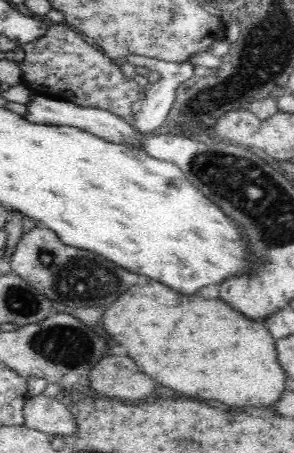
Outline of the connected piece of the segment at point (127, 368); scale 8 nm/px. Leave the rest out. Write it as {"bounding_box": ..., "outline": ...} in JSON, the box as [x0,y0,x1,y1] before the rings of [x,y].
{"bounding_box":[89,355,156,402],"outline":[[[122,355],[104,357],[89,378],[91,393],[121,402],[146,399],[156,389],[156,383],[146,373],[140,373],[132,357]]]}

